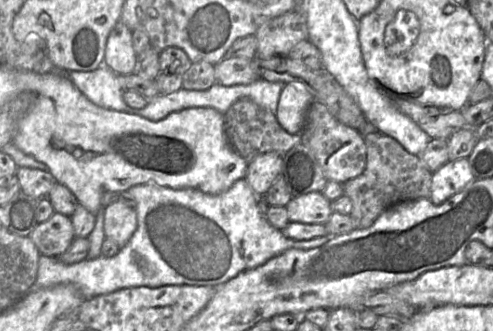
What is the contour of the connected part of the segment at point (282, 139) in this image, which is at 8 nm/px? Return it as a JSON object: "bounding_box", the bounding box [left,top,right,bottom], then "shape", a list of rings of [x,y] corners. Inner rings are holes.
{"bounding_box":[224,99,301,162],"shape":[[[250,99],[237,100],[224,115],[224,131],[231,147],[247,162],[256,156],[274,152],[284,156],[301,142],[300,134],[289,134],[279,124],[276,114],[260,107]]]}

